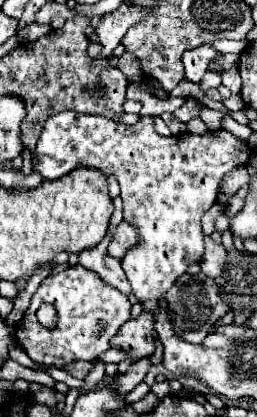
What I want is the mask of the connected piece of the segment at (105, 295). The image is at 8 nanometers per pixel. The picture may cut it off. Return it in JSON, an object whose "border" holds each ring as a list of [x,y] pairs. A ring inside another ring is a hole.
{"border":[[[76,264],[60,272],[52,280],[48,278],[42,280],[40,288],[32,296],[30,308],[26,310],[24,318],[16,326],[16,340],[34,362],[68,366],[78,360],[96,360],[102,352],[110,348],[110,338],[130,318],[130,306],[132,304],[126,298],[126,294],[106,284],[96,272]],[[44,303],[54,304],[58,310],[60,320],[56,330],[46,330],[36,320],[36,310],[40,308],[40,304]],[[100,320],[108,324],[102,336],[98,334],[98,328],[96,328]]]}

